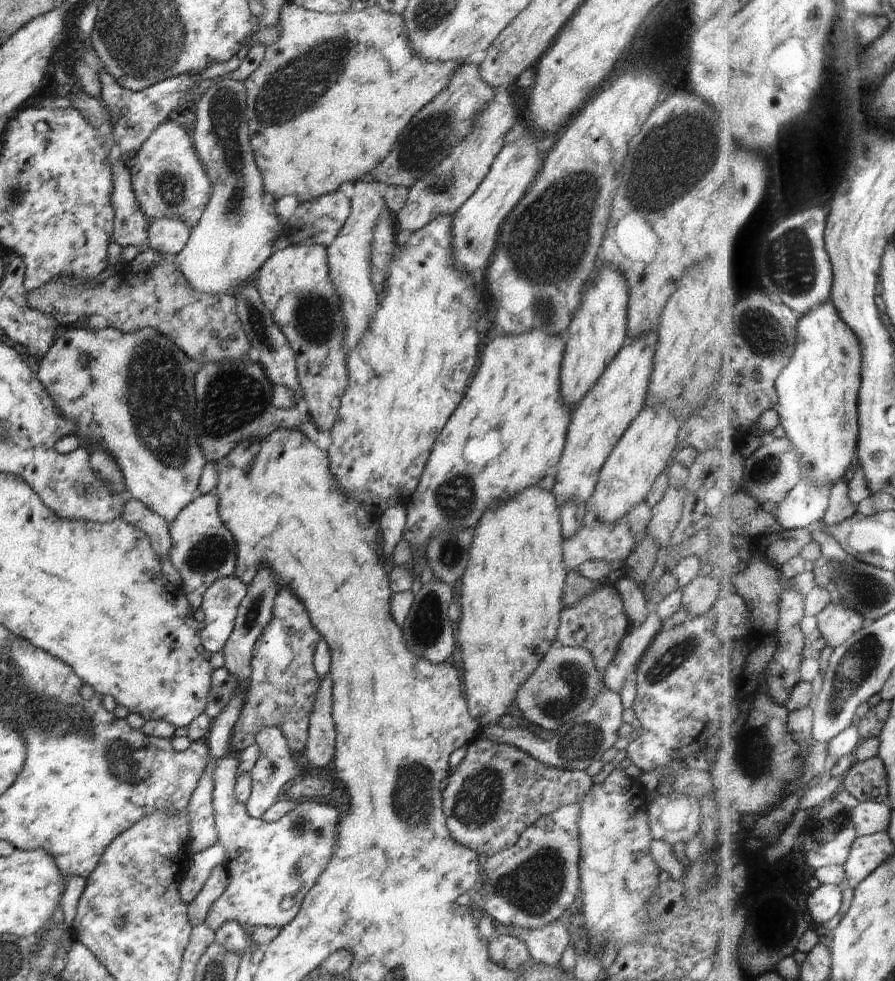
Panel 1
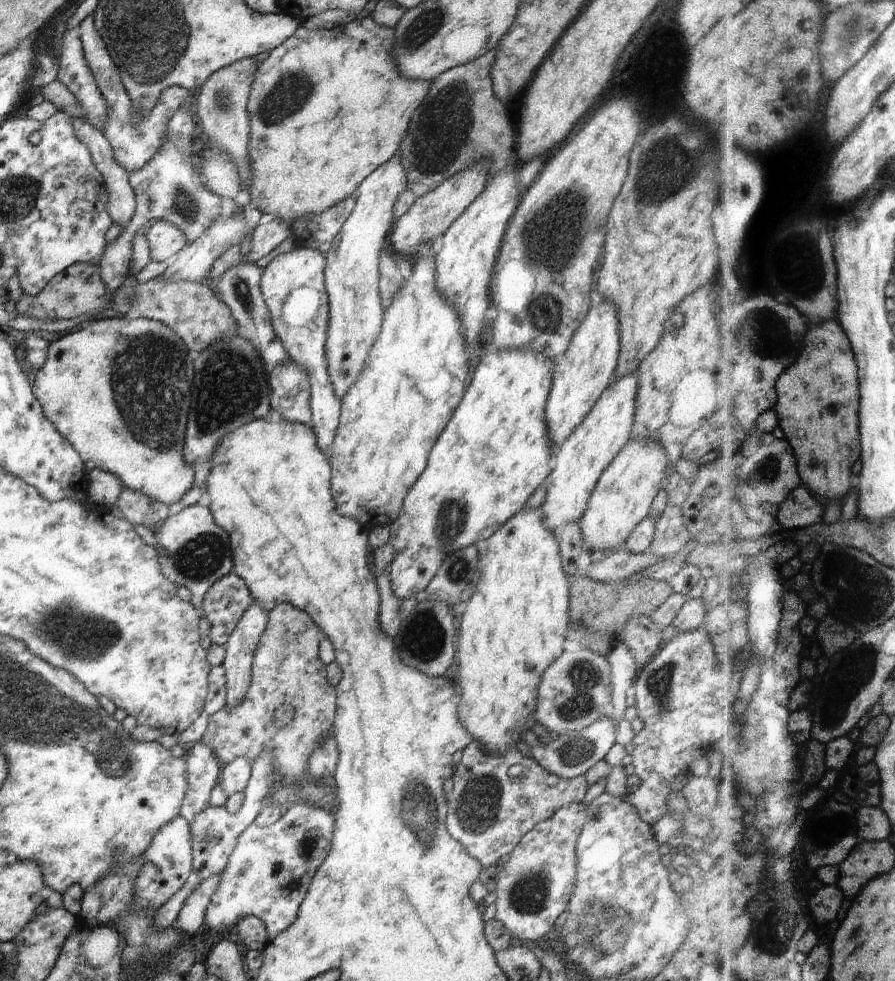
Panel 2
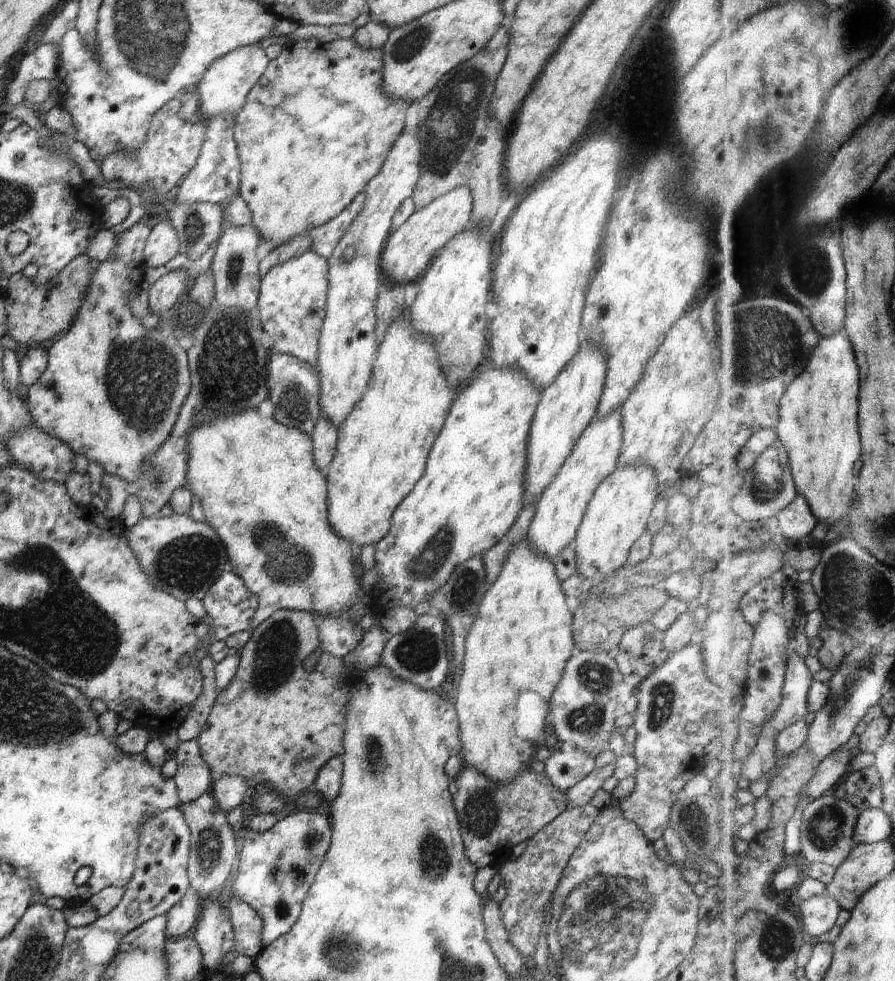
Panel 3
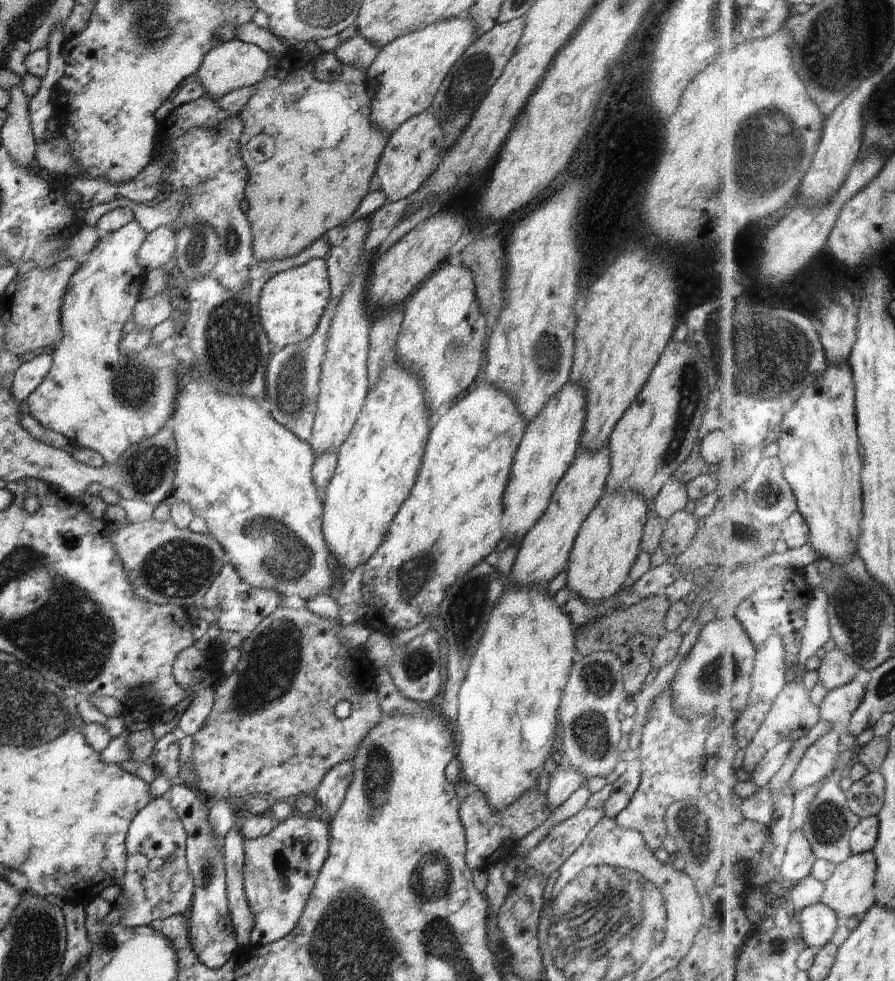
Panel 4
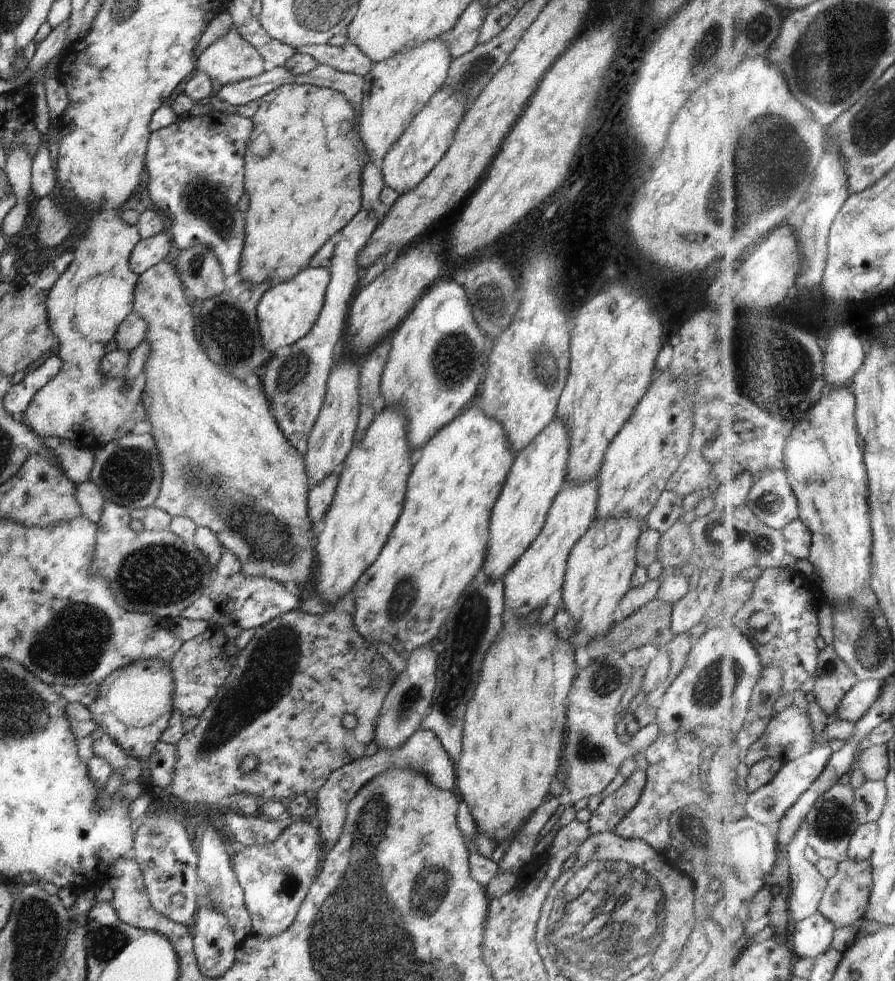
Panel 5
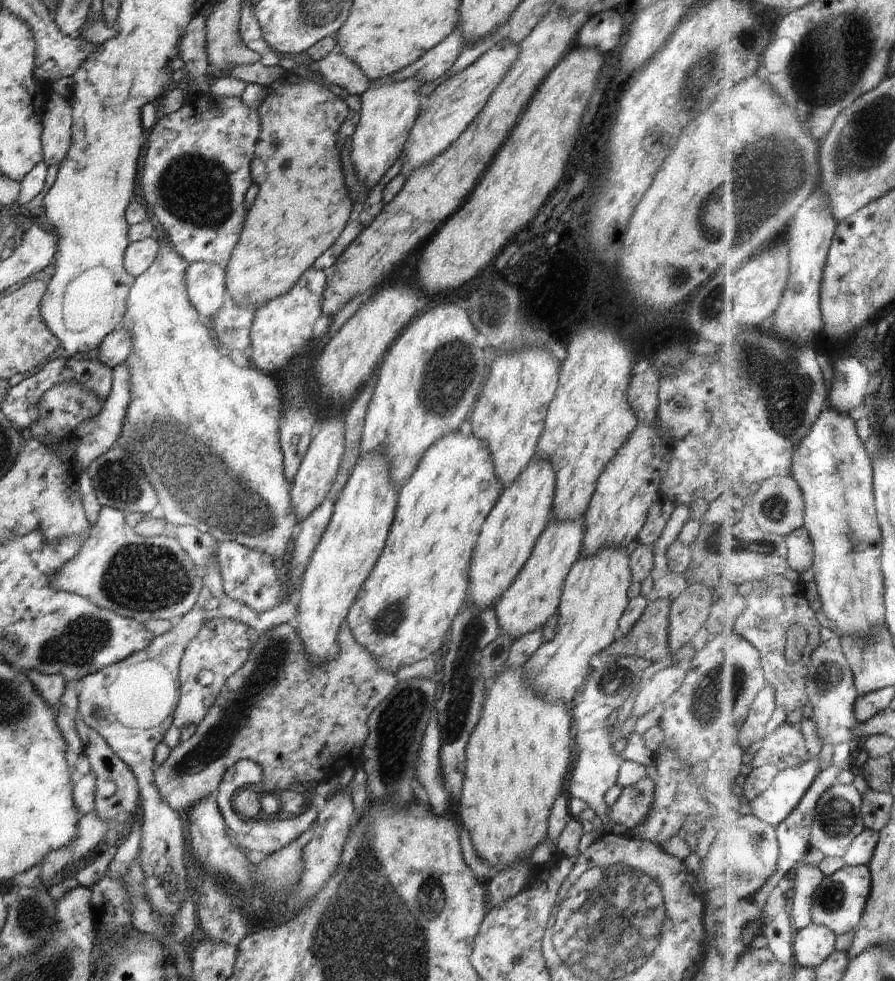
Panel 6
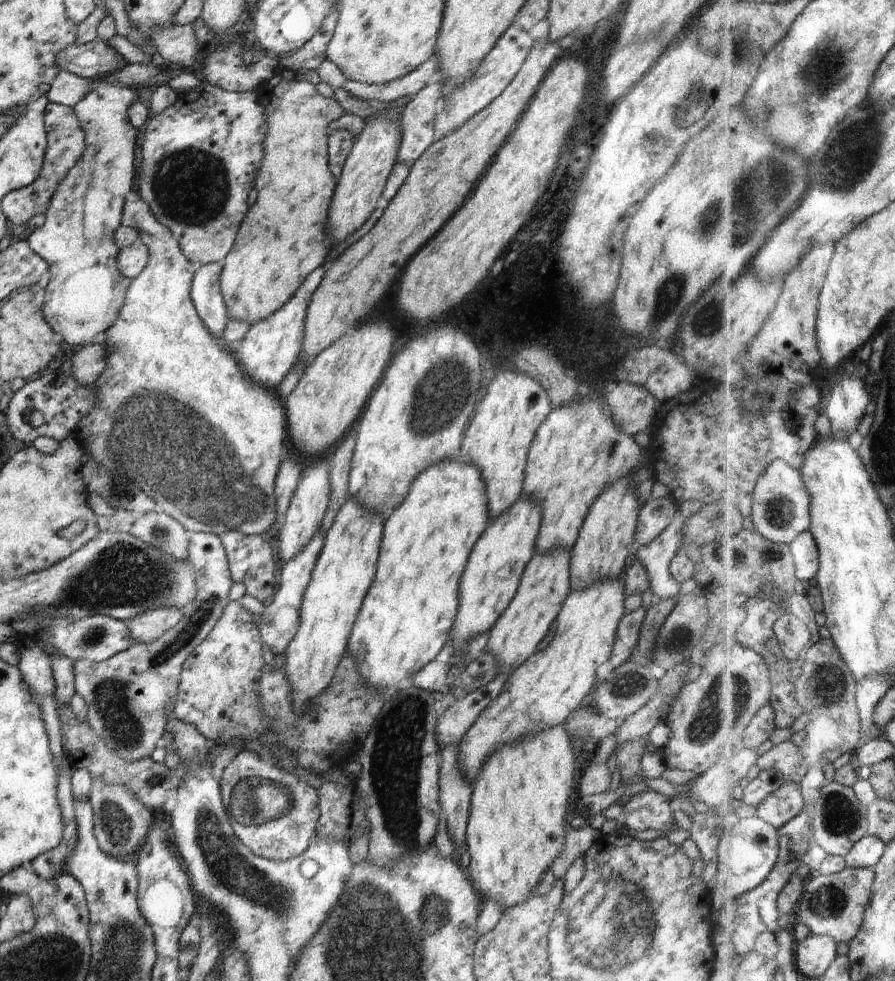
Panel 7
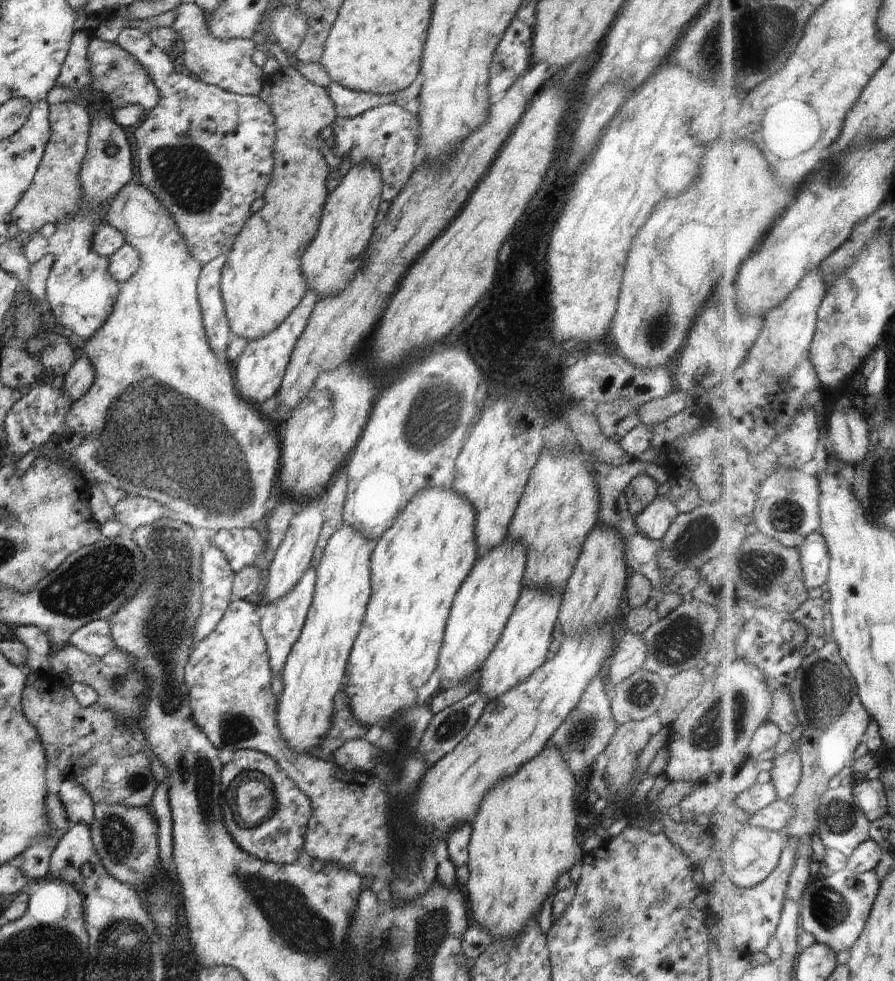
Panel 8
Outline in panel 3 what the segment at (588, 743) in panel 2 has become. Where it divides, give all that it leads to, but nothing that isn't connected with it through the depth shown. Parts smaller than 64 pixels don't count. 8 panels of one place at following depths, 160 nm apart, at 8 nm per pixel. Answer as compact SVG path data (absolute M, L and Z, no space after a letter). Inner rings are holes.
M564 742L560 750L544 762L544 773L554 788L567 792L597 768L595 759L596 756L573 746L572 742Z

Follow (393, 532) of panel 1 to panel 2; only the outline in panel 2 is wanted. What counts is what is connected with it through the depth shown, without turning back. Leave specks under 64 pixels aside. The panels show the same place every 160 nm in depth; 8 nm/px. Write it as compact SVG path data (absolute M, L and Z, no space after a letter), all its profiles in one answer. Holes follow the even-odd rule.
M389 567L381 572L375 580L377 590L381 599L379 609L379 628L383 630L383 634L390 639L398 633L398 628L402 622L399 610L403 601L395 596L392 591Z

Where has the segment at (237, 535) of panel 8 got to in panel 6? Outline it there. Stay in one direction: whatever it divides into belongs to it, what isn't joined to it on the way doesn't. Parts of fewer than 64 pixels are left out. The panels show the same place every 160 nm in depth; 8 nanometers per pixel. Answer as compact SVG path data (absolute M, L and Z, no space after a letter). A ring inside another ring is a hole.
M220 541L216 554L223 578L223 589L230 598L242 601L256 612L270 610L274 605L288 600L288 592L278 581L276 567L261 550L249 549L236 541Z

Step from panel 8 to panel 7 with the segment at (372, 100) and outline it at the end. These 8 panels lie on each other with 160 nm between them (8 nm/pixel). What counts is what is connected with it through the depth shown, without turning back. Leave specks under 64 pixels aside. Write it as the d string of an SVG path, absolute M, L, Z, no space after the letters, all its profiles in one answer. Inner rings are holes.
M432 55L416 70L386 84L369 85L356 81L346 81L342 89L348 92L350 96L360 98L360 100L369 102L376 100L376 102L384 102L384 104L402 105L413 96L416 96L420 89L428 84L428 80L436 74L437 70L439 70L439 66L436 57Z

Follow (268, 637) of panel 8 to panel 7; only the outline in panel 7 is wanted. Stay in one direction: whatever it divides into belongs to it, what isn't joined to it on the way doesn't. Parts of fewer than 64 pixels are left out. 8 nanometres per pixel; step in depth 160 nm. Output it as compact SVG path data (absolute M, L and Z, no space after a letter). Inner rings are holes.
M321 528L316 532L315 537L303 548L296 558L289 560L282 567L280 572L280 582L278 582L275 593L265 604L263 615L257 618L257 627L261 634L261 642L270 648L272 654L284 655L289 642L292 642L299 627L299 614L305 590L311 581L312 571L314 570L317 558L323 547L324 533Z

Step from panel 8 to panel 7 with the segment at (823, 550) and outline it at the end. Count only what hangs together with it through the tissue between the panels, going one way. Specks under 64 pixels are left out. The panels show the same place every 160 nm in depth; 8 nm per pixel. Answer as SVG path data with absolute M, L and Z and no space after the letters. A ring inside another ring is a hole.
M802 534L792 543L792 550L796 554L796 564L800 566L800 580L814 580L820 572L821 565L819 542L816 542L814 534Z

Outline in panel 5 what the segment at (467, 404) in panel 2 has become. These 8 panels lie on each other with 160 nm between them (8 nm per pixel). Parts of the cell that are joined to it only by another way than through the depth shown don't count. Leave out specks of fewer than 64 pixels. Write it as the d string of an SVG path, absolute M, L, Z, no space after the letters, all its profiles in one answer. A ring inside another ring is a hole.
M477 404L458 414L452 422L442 426L415 457L407 484L406 498L402 514L396 520L392 533L384 548L371 566L360 576L352 588L354 594L353 624L356 631L366 641L378 640L392 645L395 654L405 659L416 648L429 645L433 640L431 628L440 628L444 614L438 610L450 610L460 598L462 590L472 582L472 578L483 568L488 540L490 538L490 516L492 508L502 491L508 472L514 463L512 448L508 445L504 430L496 418L488 418ZM422 606L430 606L428 630L420 630L418 611Z

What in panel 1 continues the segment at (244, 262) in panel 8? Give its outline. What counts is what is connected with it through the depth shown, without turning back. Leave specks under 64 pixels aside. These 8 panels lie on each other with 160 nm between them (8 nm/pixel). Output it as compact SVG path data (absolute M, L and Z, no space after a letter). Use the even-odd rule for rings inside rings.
M285 2L279 15L280 38L265 48L262 64L243 81L247 88L246 114L249 141L255 163L263 178L265 193L272 195L276 201L282 197L293 196L300 203L305 203L336 192L344 182L355 183L366 174L370 174L392 152L396 141L410 124L412 117L447 88L451 76L460 64L452 61L431 63L417 55L412 50L411 42L407 37L403 16L385 11L378 3L359 12L348 10L348 12L332 14L312 12L297 4Z

